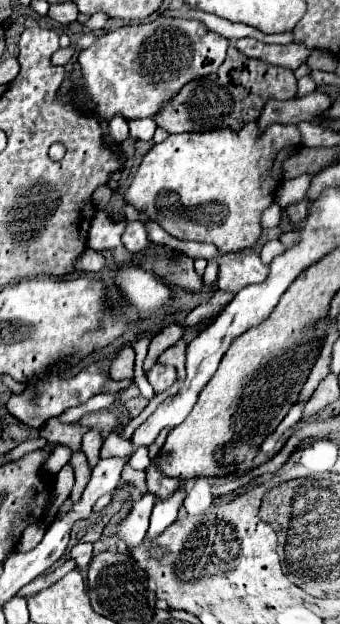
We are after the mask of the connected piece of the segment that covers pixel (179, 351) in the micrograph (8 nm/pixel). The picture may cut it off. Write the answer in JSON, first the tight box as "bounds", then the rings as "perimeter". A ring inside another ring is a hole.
{"bounds":[159,339,187,381],"perimeter":[[[181,339],[175,346],[167,348],[167,350],[159,356],[159,364],[171,364],[171,366],[177,368],[178,380],[180,381],[184,381],[186,378],[186,346],[187,343]]]}

